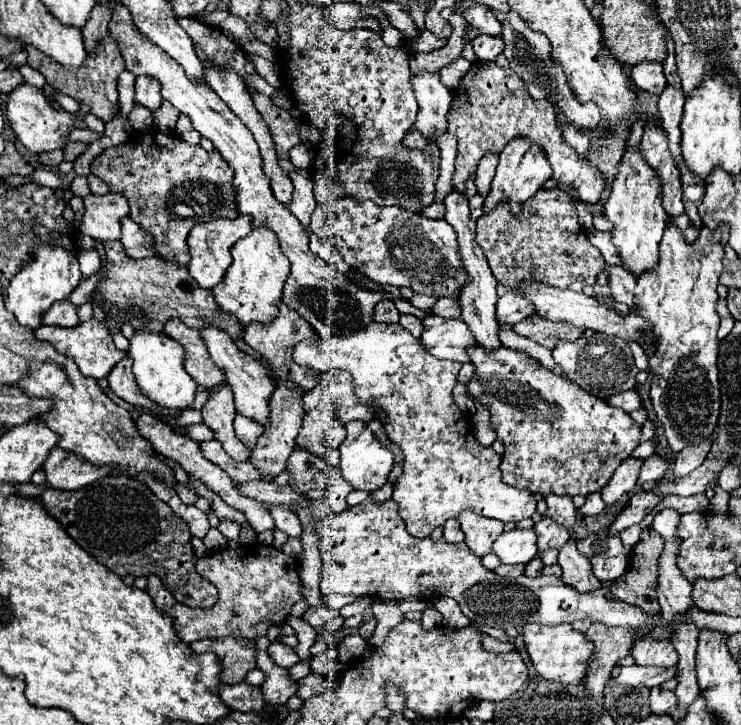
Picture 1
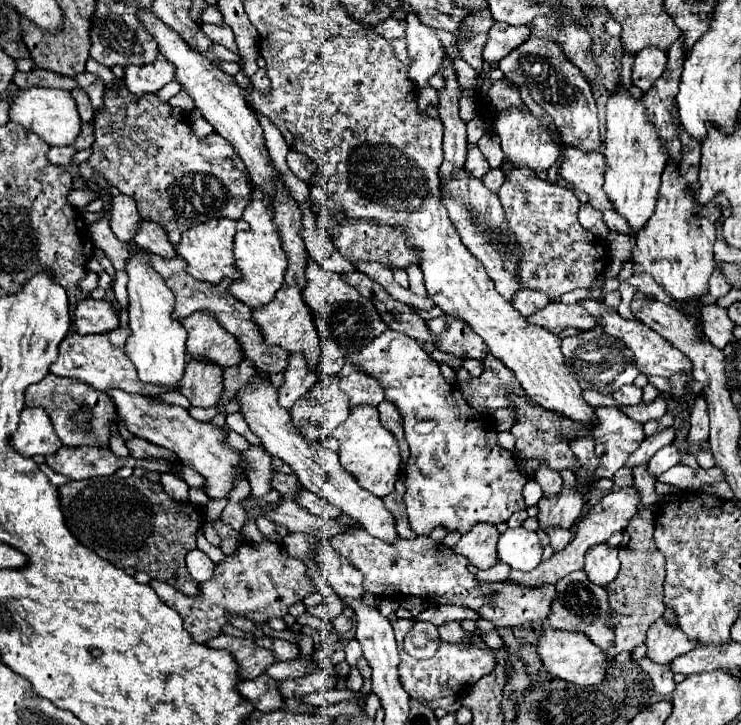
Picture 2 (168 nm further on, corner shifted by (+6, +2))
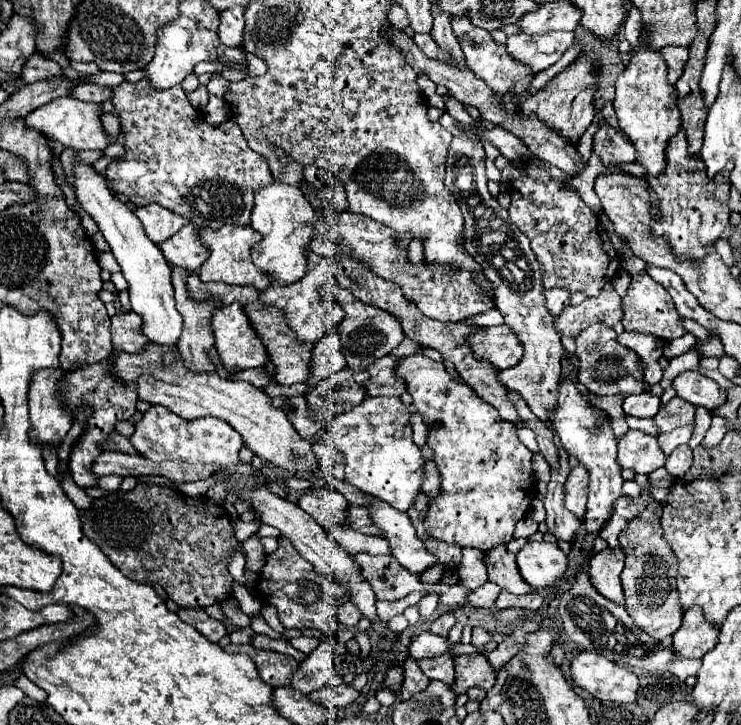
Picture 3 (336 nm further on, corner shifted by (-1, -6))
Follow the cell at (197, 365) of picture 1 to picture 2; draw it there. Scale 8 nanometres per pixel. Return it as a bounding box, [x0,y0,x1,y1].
[183,312,245,368]

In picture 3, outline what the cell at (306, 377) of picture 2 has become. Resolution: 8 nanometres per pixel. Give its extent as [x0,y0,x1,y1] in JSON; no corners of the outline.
[306,328,346,388]

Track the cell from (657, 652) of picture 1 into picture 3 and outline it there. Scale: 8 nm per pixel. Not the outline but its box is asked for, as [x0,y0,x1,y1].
[672,608,718,658]

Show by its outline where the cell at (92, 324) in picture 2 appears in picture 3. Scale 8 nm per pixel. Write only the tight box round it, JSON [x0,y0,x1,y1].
[110,312,146,352]

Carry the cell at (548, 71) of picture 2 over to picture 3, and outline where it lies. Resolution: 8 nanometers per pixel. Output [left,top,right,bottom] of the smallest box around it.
[592,124,636,164]

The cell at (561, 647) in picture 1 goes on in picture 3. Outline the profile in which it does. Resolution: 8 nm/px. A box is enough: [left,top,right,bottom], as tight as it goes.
[570,652,638,702]

